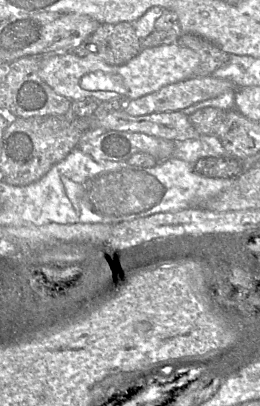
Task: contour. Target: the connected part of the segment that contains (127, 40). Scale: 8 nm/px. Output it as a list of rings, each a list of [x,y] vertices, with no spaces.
[[[134,23],[100,24],[79,47],[68,52],[78,57],[98,59],[111,66],[121,66],[139,53],[140,43]]]

